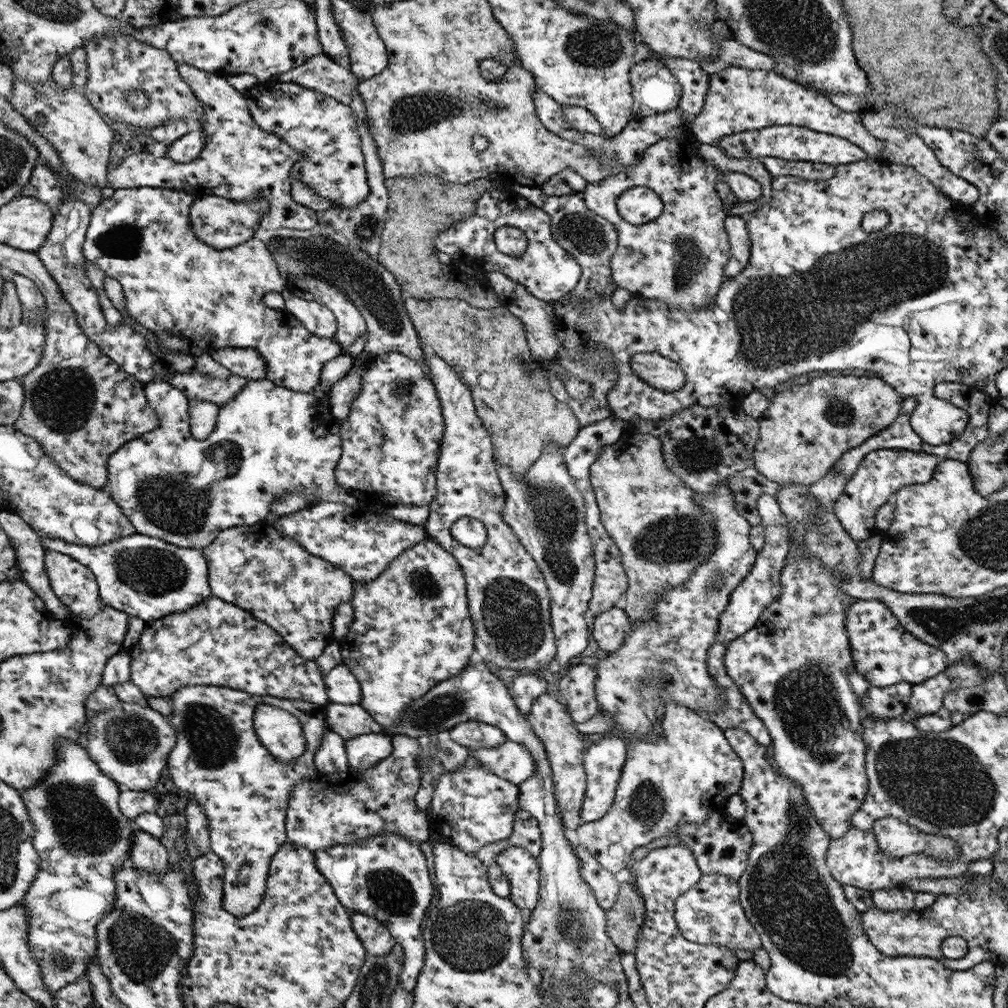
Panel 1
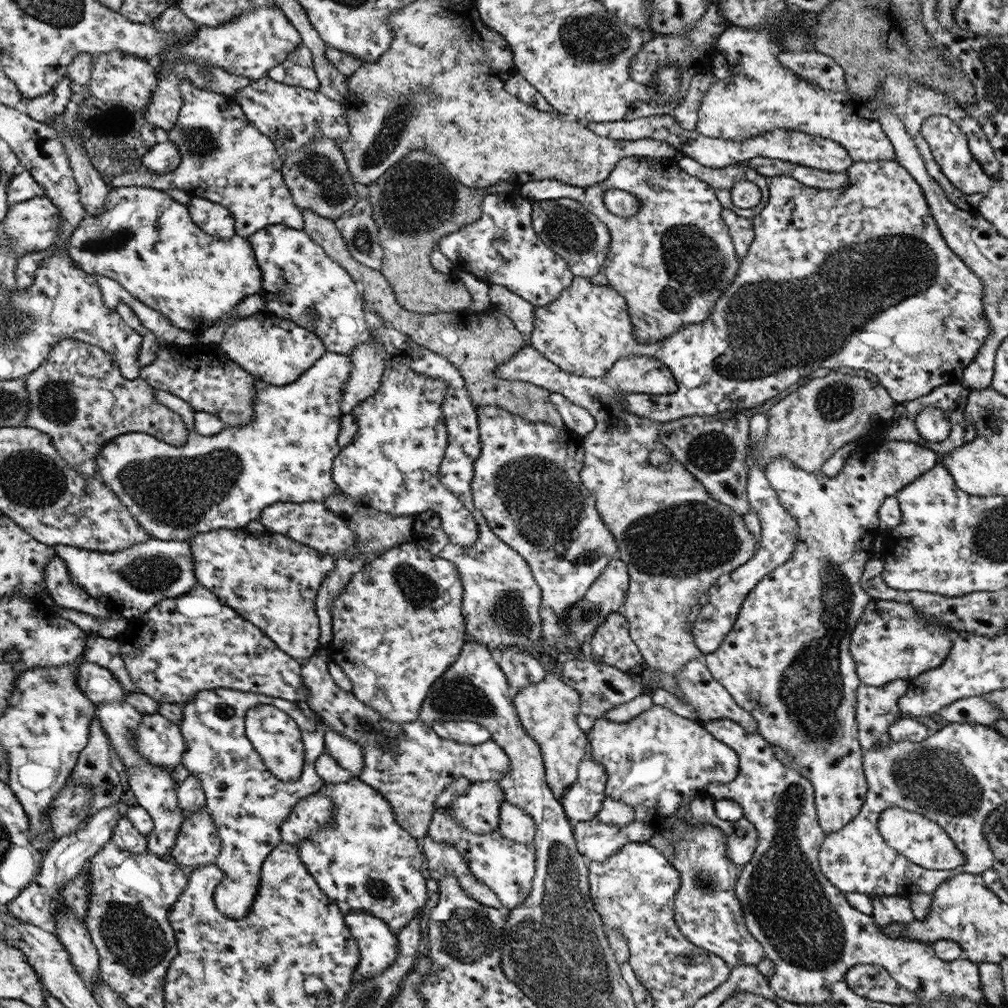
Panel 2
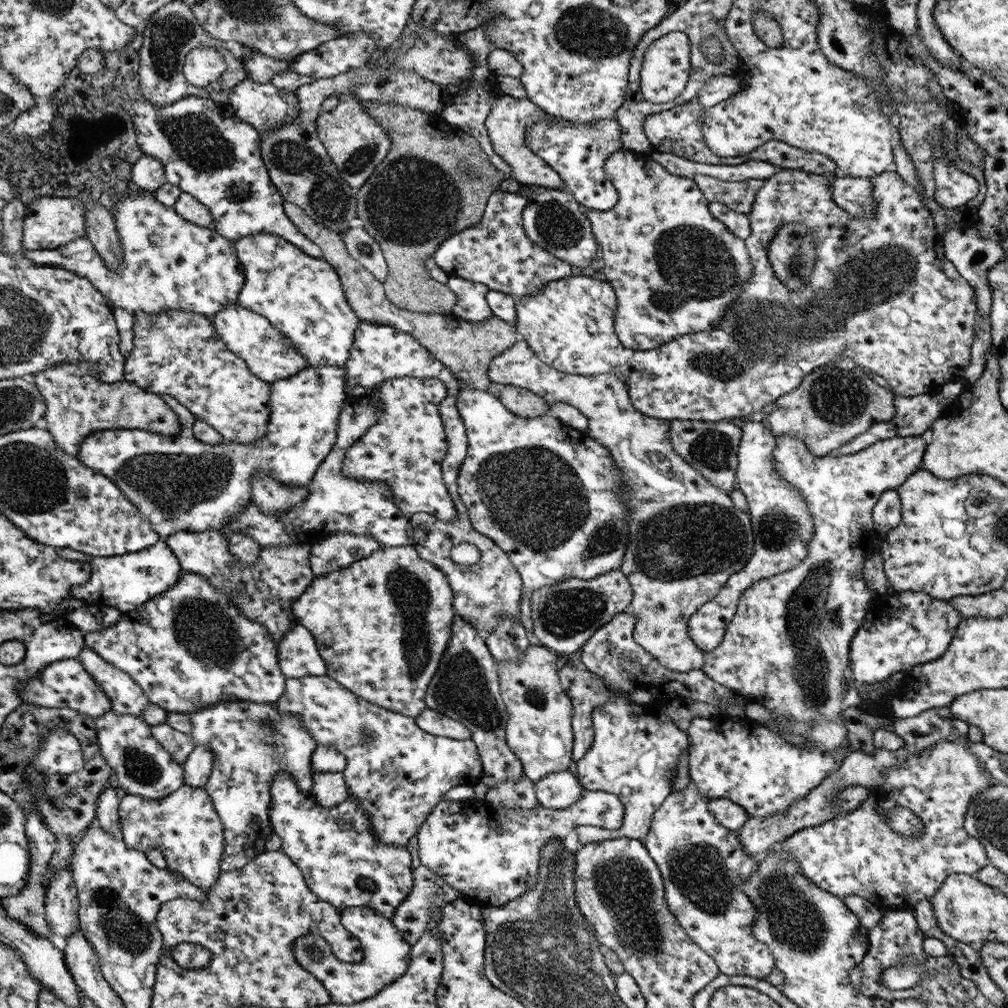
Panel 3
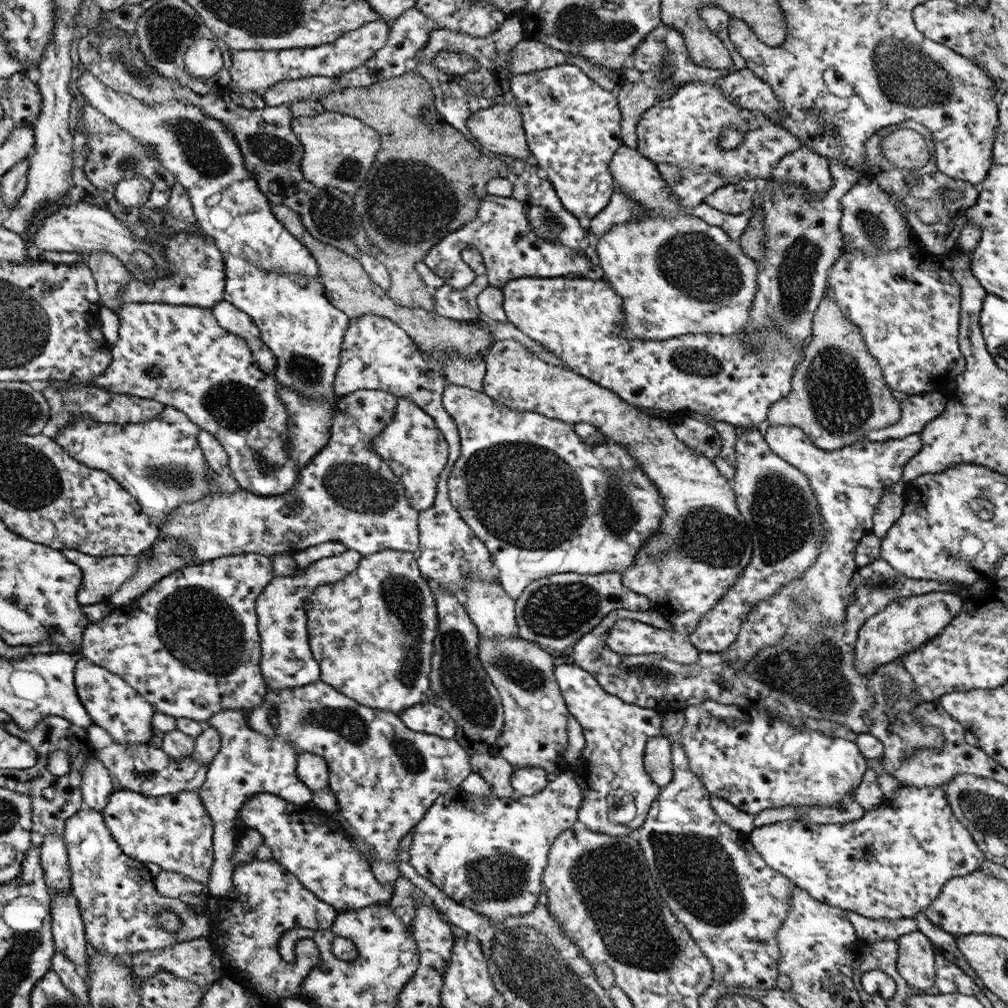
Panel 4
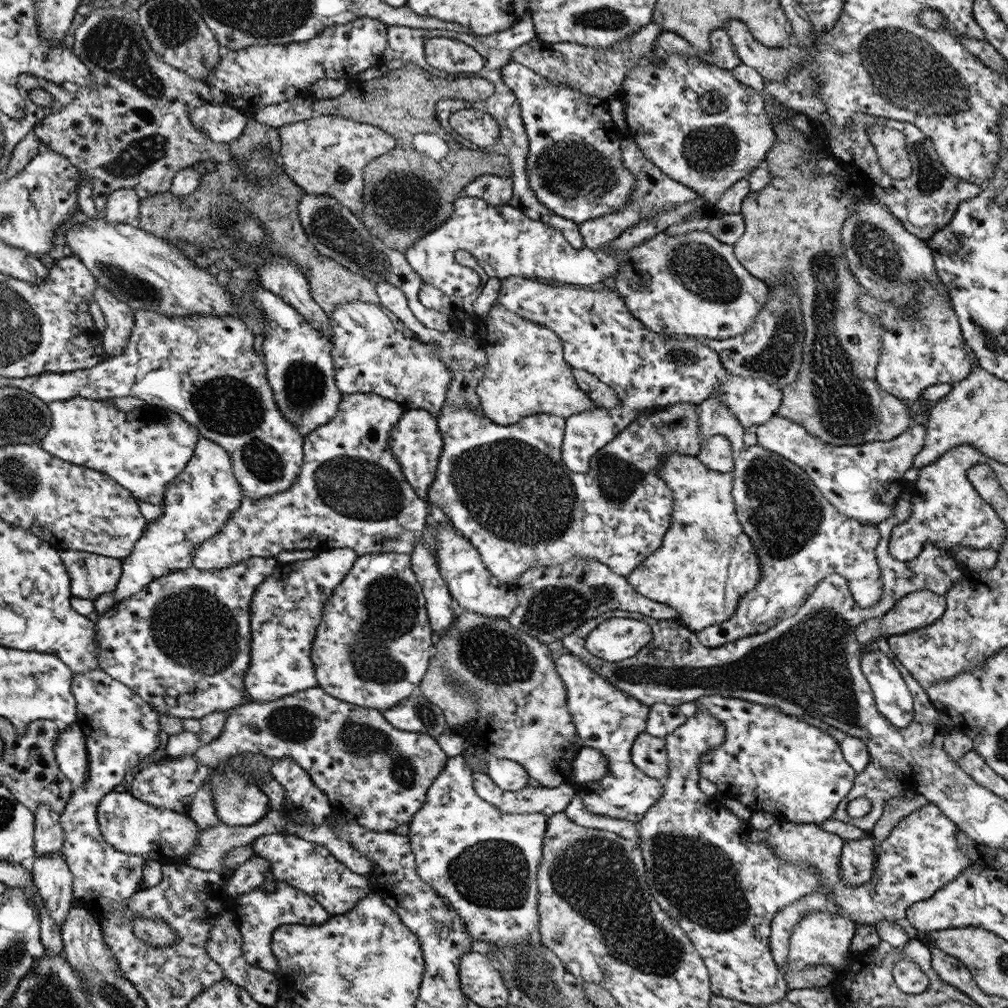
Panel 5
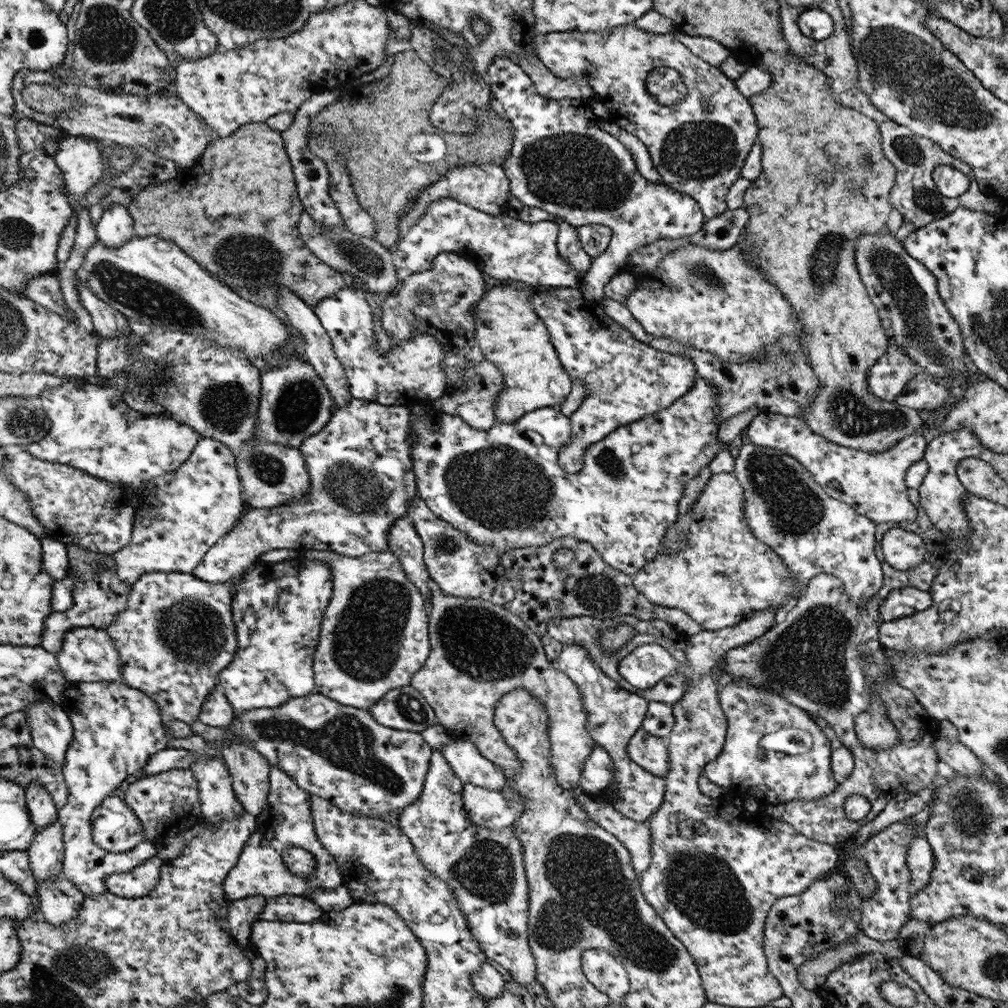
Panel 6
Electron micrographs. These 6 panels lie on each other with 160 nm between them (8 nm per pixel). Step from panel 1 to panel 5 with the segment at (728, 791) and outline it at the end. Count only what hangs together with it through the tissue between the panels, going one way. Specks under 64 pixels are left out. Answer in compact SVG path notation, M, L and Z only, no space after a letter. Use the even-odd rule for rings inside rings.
M572 653L562 654L557 660L557 672L565 681L569 711L585 746L600 750L608 761L608 771L602 778L584 783L591 795L583 796L583 803L594 814L618 817L636 824L664 794L664 783L646 776L631 759L634 739L646 731L650 706L610 684Z

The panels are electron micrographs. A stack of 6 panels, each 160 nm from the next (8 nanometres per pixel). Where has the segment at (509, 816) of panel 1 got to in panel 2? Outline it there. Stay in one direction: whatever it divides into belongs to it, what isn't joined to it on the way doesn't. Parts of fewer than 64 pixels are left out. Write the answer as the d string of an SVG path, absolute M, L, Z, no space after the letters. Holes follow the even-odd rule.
M496 780L472 782L466 792L448 806L464 828L485 835L500 827L505 789Z

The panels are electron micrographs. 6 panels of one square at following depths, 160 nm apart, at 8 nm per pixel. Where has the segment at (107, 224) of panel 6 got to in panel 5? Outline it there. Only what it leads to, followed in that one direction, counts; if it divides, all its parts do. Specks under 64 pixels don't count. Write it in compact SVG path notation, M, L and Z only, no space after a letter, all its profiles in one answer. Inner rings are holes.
M119 188L109 196L101 216L110 224L130 224L139 217L140 199L133 188Z

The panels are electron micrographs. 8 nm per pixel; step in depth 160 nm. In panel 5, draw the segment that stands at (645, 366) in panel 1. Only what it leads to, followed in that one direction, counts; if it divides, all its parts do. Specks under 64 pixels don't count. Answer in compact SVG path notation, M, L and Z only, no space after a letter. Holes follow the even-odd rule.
M498 302L481 322L487 327L483 349L488 368L476 392L482 413L494 424L513 425L540 413L568 418L602 408L592 403L574 381L571 366L564 357L564 345L553 330L510 312ZM671 452L662 459L659 475L673 492L672 527L661 547L628 576L628 581L642 596L677 610L680 623L695 636L736 612L739 600L761 580L760 564L750 537L738 522L732 497L733 472L716 472L697 456ZM610 618L590 632L585 647L598 658L618 663L634 656L653 637L647 622L634 618Z

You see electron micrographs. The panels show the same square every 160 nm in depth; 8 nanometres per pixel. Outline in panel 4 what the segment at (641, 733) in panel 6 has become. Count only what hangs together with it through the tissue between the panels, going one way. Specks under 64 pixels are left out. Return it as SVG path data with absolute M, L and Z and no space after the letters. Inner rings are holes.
M666 736L650 739L650 752L646 752L646 768L650 768L650 776L658 780L663 787L673 780L672 743Z

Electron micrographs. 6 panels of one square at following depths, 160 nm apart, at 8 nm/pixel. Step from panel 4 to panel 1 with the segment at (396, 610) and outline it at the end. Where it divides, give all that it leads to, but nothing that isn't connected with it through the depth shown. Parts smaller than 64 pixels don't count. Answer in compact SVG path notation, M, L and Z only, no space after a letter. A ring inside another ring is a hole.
M426 537L418 544L410 547L410 552L401 552L401 554L402 556L398 556L398 560L394 560L394 564L390 564L390 568L386 568L386 572L381 572L382 576L378 575L376 579L370 582L354 582L353 598L350 602L353 608L354 622L352 622L350 632L346 634L346 637L339 640L343 664L350 669L350 672L355 674L361 683L363 698L360 705L366 709L366 712L372 713L373 719L378 721L382 728L385 728L385 732L397 732L405 708L410 703L422 698L430 688L436 687L438 683L460 675L462 670L465 670L468 666L470 658L476 657L474 648L476 631L467 605L469 601L465 589L467 583L465 582L465 571L462 570L460 562L444 545L438 544L437 540L430 537Z

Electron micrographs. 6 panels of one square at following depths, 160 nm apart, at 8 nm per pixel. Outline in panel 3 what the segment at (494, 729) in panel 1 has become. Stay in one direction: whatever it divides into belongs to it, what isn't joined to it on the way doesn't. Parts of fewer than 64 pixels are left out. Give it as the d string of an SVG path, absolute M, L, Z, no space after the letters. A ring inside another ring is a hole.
M429 706L415 720L422 729L434 736L450 737L454 740L470 739L470 731L461 722L440 714Z

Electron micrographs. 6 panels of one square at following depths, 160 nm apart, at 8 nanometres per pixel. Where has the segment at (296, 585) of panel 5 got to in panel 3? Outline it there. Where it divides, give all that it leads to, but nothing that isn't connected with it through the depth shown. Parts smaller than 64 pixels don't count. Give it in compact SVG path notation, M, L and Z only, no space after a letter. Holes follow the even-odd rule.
M300 622L284 640L276 641L280 667L288 678L324 676L326 665L320 656L312 633Z

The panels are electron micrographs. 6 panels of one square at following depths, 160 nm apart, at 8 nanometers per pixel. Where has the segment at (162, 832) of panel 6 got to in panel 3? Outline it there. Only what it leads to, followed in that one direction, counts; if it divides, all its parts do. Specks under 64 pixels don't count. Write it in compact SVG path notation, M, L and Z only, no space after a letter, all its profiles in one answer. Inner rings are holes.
M110 709L95 719L95 731L100 752L106 764L114 770L120 788L126 793L158 800L172 795L185 785L184 766L175 761L157 741L151 726L142 716L117 714Z

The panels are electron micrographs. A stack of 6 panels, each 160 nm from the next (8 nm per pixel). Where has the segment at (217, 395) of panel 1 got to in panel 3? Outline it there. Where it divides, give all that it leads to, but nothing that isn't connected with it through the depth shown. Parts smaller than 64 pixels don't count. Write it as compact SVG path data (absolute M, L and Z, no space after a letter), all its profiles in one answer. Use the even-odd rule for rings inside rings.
M181 310L159 313L133 313L133 349L126 356L125 380L158 395L170 394L180 404L193 412L196 420L212 424L226 441L250 444L262 438L268 430L272 384L263 381L246 364L246 361L232 352L214 328L212 319L206 315Z

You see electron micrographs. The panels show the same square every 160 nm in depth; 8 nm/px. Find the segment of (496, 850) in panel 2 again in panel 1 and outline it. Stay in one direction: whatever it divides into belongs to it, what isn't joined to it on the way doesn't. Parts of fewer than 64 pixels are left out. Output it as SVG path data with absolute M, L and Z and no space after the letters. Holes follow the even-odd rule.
M513 846L497 854L497 865L510 883L509 899L516 903L518 908L537 906L540 898L540 862L525 848Z

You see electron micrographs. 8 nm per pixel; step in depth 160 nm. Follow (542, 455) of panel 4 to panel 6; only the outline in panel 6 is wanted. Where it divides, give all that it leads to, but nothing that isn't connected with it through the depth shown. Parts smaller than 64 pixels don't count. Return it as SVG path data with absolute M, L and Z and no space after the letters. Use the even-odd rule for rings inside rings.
M700 373L697 374L696 384L688 394L681 396L670 407L655 412L653 415L645 416L644 419L617 428L612 434L605 436L598 443L590 444L585 448L584 467L575 473L566 472L560 464L561 448L571 441L572 421L566 417L558 408L546 407L534 410L524 415L522 418L511 423L500 423L488 430L475 429L462 417L452 416L450 413L439 411L431 405L428 415L421 416L421 419L410 419L411 428L417 433L416 443L411 444L410 453L414 460L413 468L417 481L418 494L422 501L433 510L441 520L448 522L453 528L460 529L472 540L486 547L494 547L499 557L504 556L510 550L518 548L537 547L544 543L549 543L552 539L564 536L571 536L578 540L590 543L598 553L608 562L609 566L618 569L620 572L633 576L638 571L643 570L650 561L660 554L663 540L667 535L670 524L676 523L678 518L683 516L680 510L680 500L684 498L687 482L696 478L697 474L711 462L711 460L725 449L724 442L720 440L720 424L718 422L721 413L718 401L718 392L709 385L709 381ZM528 434L540 434L542 442L536 444Z

